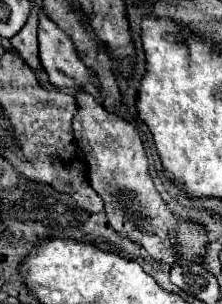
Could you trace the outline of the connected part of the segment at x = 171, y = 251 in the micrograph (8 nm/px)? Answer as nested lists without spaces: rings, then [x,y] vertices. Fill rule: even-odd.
[[[86,90],[76,94],[76,106],[78,116],[72,122],[74,140],[84,152],[88,162],[88,182],[104,200],[104,210],[114,230],[120,234],[130,234],[130,238],[144,246],[150,256],[166,264],[174,264],[176,256],[180,256],[180,264],[202,264],[206,254],[204,226],[196,222],[182,222],[168,210],[166,202],[152,184],[148,158],[134,126],[102,108]]]

